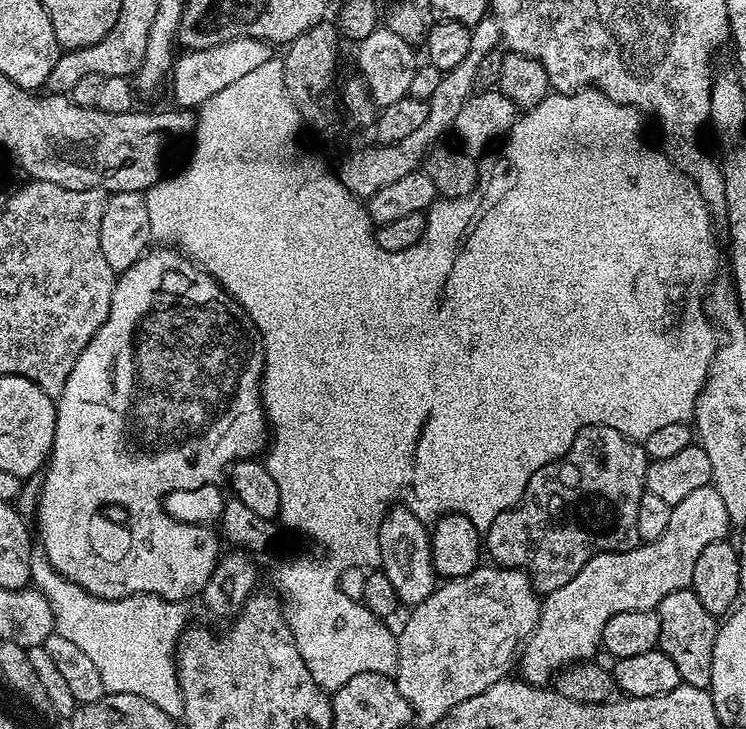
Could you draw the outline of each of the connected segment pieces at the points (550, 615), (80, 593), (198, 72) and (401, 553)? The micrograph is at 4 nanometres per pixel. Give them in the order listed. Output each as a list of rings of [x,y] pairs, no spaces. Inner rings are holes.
[[[707,484],[672,505],[670,523],[662,538],[641,542],[628,552],[603,552],[590,558],[566,586],[558,586],[558,590],[543,597],[540,620],[523,645],[518,660],[518,668],[524,671],[521,672],[523,679],[533,686],[544,686],[569,664],[591,661],[596,648],[598,652],[601,647],[602,630],[606,630],[606,622],[614,614],[626,610],[651,612],[659,609],[666,594],[689,587],[702,550],[710,542],[725,539],[728,528],[726,502],[722,502],[722,494],[716,488]]]
[[[35,556],[32,557],[32,584],[48,599],[52,607],[55,631],[61,636],[70,638],[70,642],[74,642],[78,650],[86,650],[90,662],[98,666],[98,674],[102,674],[102,682],[108,692],[138,694],[146,698],[146,702],[154,702],[154,706],[158,706],[166,713],[171,713],[172,707],[175,704],[177,707],[181,703],[180,679],[176,676],[174,657],[178,651],[178,641],[184,635],[184,629],[189,623],[183,603],[147,594],[119,598],[95,596],[57,572],[50,561],[47,564],[40,564],[40,560]]]
[[[238,38],[237,40],[223,40],[213,48],[203,48],[197,52],[188,50],[177,55],[170,73],[172,96],[176,99],[173,101],[182,108],[199,109],[200,105],[214,98],[218,90],[226,90],[230,82],[238,82],[238,78],[262,66],[262,62],[273,59],[274,52],[272,51],[274,51],[273,45],[267,40]]]
[[[393,505],[384,516],[376,535],[382,571],[394,585],[401,605],[415,606],[430,598],[438,586],[438,573],[434,566],[431,533],[425,524],[404,505]]]

